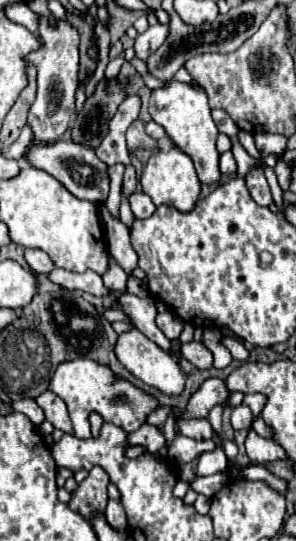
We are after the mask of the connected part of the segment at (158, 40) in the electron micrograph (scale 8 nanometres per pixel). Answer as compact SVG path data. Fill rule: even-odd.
M156 23L154 27L148 27L148 31L144 31L142 35L136 37L136 43L134 43L136 57L146 61L152 55L152 51L156 51L166 41L166 35L168 35L168 27L166 25Z

